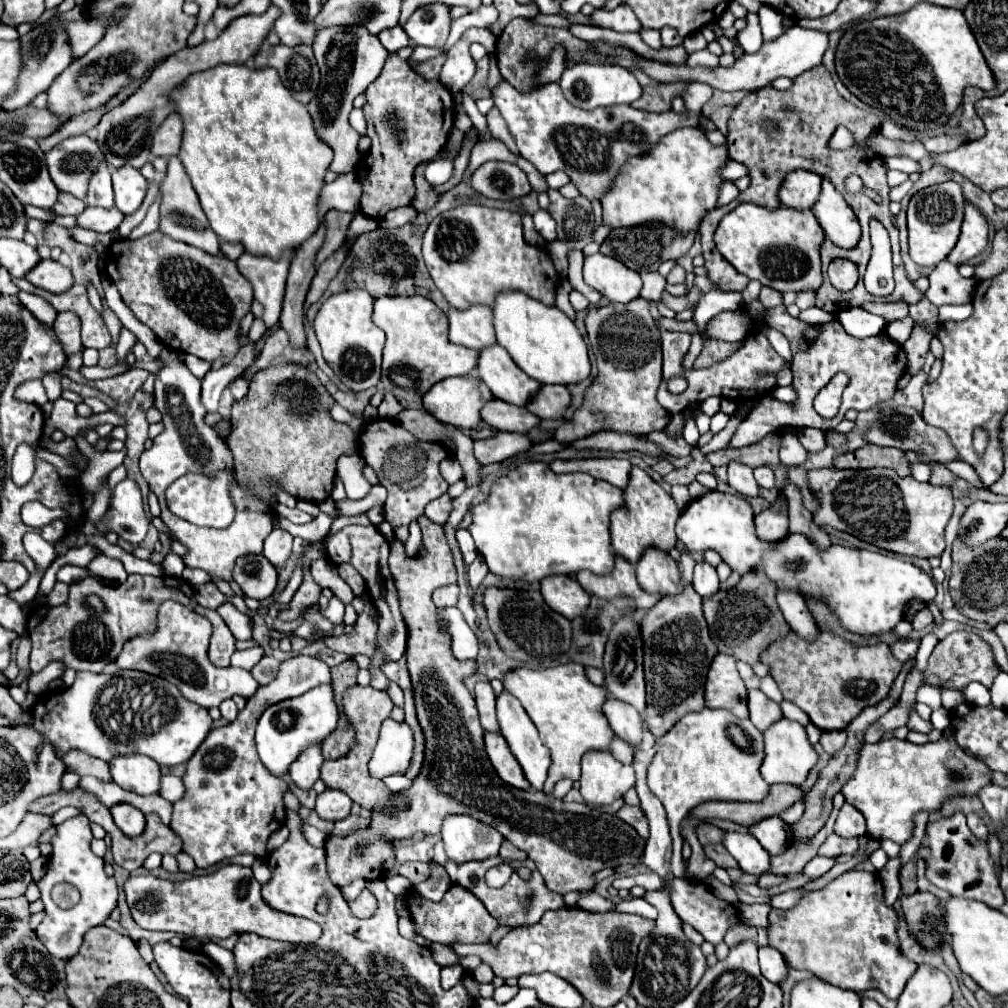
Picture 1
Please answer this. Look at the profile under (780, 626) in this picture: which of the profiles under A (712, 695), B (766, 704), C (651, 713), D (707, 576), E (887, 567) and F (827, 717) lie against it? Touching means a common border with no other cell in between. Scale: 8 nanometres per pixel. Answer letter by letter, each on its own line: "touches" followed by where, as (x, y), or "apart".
A: touches (728, 654)
B: apart
C: touches (708, 626)
D: touches (711, 594)
E: touches (764, 573)
F: touches (771, 642)

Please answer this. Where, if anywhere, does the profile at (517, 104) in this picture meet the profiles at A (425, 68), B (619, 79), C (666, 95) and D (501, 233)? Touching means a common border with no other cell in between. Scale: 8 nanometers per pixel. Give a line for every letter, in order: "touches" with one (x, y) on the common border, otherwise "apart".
A: apart
B: touches (584, 108)
C: touches (648, 110)
D: apart

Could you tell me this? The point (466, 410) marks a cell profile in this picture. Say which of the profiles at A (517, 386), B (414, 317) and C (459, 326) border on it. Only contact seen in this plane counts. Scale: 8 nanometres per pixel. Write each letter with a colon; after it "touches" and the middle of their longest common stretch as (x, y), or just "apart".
A: touches (484, 384)
B: touches (443, 379)
C: apart

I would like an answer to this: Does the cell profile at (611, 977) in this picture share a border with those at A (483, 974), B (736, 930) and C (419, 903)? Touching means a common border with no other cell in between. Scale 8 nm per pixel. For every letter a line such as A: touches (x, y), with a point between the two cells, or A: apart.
A: touches (489, 966)
B: apart
C: touches (469, 943)

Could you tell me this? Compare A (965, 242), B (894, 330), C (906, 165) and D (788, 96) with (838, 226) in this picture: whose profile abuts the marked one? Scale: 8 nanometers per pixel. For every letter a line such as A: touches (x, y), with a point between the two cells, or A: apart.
A: apart
B: apart
C: apart
D: touches (844, 199)

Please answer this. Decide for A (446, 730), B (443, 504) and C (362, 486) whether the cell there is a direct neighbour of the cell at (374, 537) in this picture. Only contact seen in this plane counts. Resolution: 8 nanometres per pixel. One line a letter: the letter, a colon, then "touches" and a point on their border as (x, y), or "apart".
A: touches (398, 598)
B: apart
C: apart

